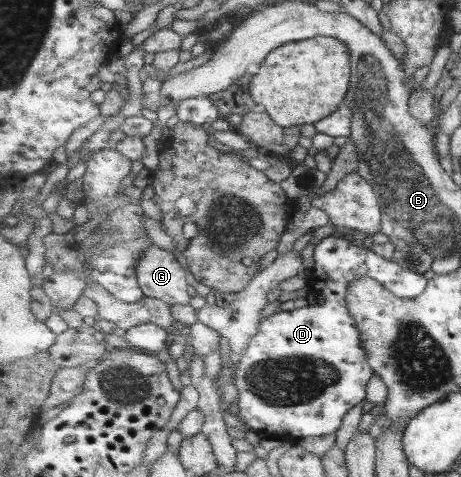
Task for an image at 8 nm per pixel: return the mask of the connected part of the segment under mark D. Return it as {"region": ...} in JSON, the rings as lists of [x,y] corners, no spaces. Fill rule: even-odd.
{"region":[[[329,235],[317,246],[315,276],[312,291],[324,296],[321,305],[307,305],[291,311],[279,311],[262,320],[259,333],[251,339],[249,348],[237,364],[234,384],[240,390],[237,400],[240,418],[262,439],[308,439],[335,434],[347,412],[366,400],[369,381],[376,375],[361,342],[361,330],[351,314],[348,301],[350,282],[368,276],[377,279],[395,296],[415,298],[427,287],[423,274],[403,268],[398,262],[379,256],[372,248],[355,246],[351,241]]]}

